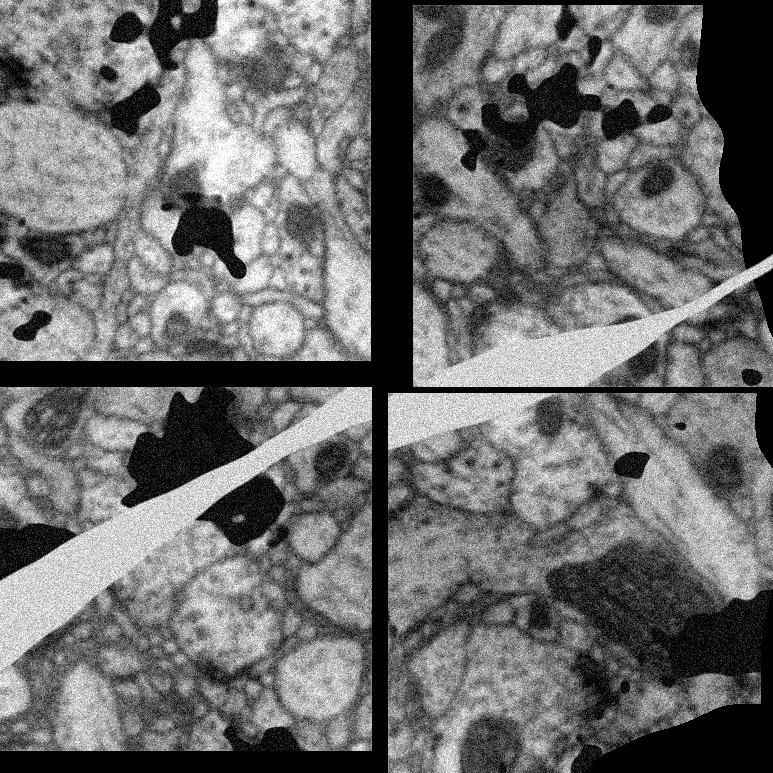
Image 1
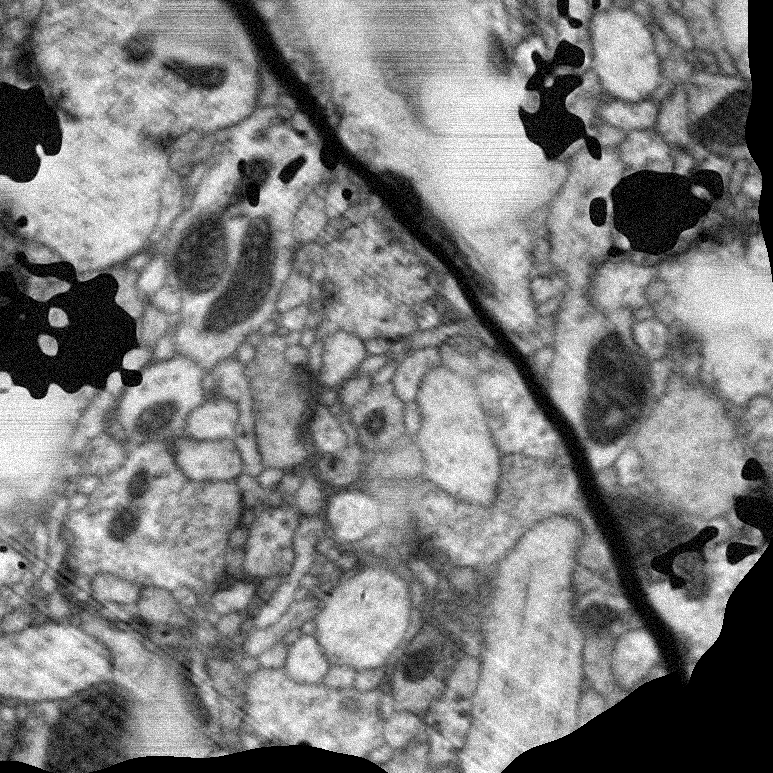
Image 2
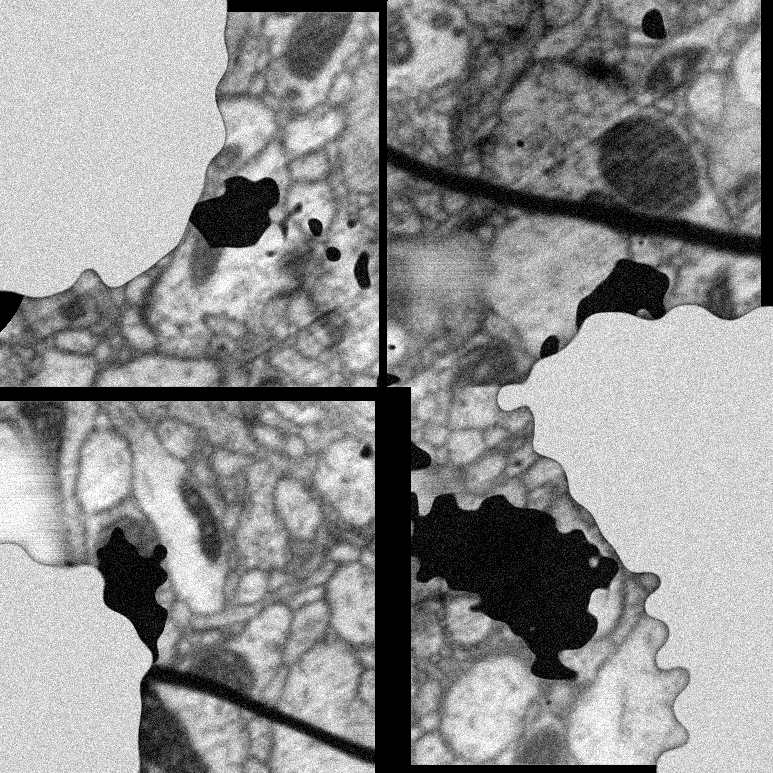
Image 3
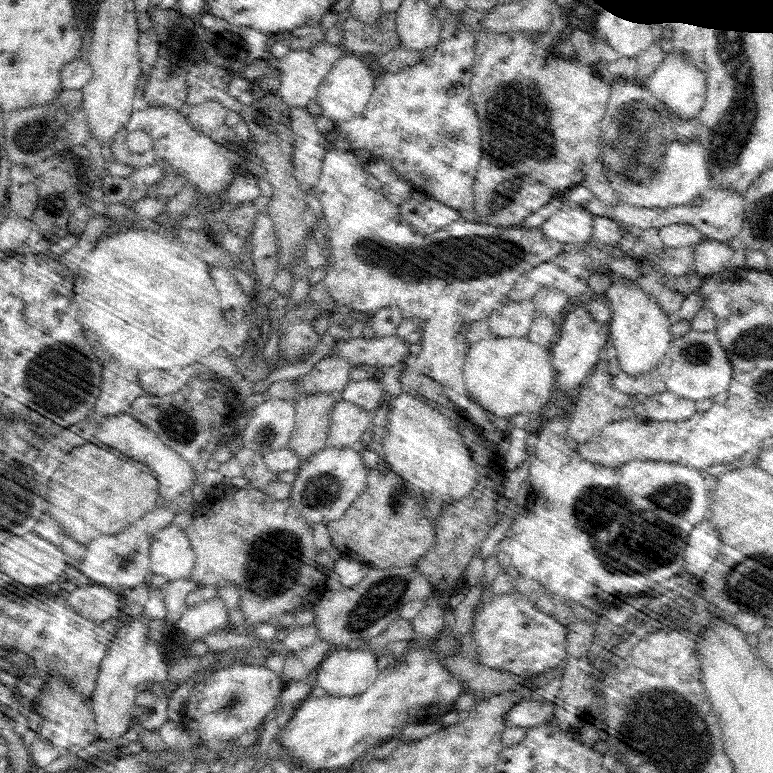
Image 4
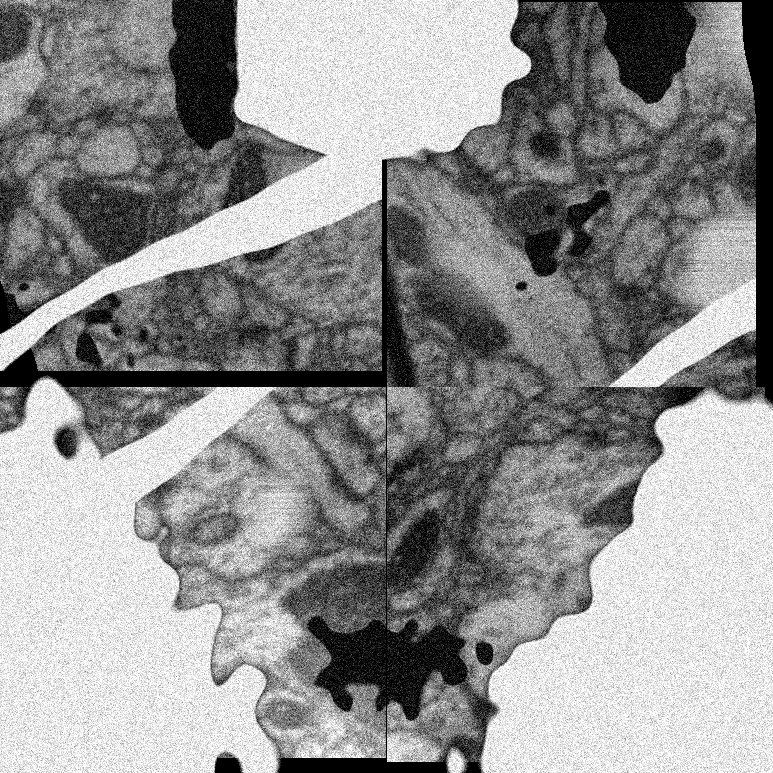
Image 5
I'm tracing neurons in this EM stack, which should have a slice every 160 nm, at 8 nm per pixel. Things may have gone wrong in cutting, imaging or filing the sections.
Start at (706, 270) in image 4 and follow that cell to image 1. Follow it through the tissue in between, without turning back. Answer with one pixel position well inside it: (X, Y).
(620, 73)

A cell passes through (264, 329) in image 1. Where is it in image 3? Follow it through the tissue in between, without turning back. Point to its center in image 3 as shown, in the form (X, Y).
(464, 447)

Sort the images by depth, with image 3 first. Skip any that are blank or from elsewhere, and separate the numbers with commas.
3, 2, 5, 1, 4

